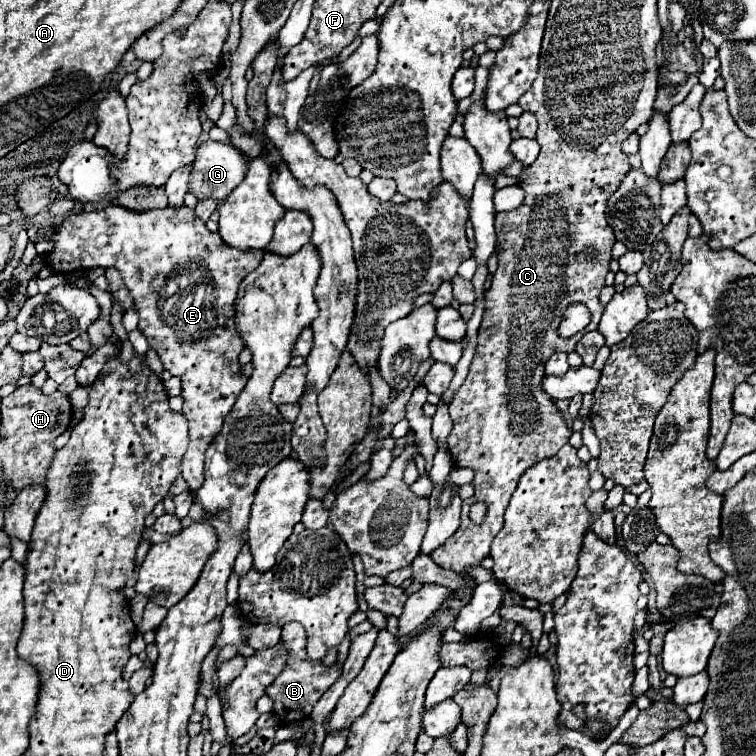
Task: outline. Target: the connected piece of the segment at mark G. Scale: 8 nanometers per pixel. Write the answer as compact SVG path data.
M204 140L196 148L196 160L192 164L188 192L192 192L198 200L212 198L216 202L222 202L246 178L246 170L248 170L248 158L242 152L238 152L234 146L226 146L214 140Z

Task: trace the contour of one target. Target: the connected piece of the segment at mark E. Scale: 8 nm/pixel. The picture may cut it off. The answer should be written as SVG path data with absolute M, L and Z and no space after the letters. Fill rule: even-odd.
M110 204L102 210L80 210L80 212L72 212L68 214L58 226L54 226L54 232L50 234L48 238L54 248L50 252L46 252L46 264L50 266L50 270L54 274L60 274L60 276L68 276L68 274L74 274L74 272L86 272L90 270L92 266L100 266L100 268L116 268L122 276L122 282L126 286L126 290L132 294L134 298L134 308L140 316L140 322L138 322L138 330L146 336L148 340L148 346L152 350L158 352L164 368L172 374L172 376L178 376L182 380L182 398L184 398L184 408L182 408L182 414L188 418L188 424L190 424L190 442L188 442L188 448L186 448L186 454L182 458L182 464L180 464L180 472L182 472L182 478L188 482L190 490L198 490L198 486L202 484L202 478L204 478L204 452L206 452L206 446L210 442L210 438L214 438L214 434L218 434L218 430L222 428L222 422L226 418L226 414L232 410L242 386L246 384L246 380L242 380L242 376L238 376L240 372L240 366L238 366L238 354L242 352L242 340L238 338L238 332L234 330L234 300L236 300L236 294L238 294L238 286L240 282L244 280L244 276L248 272L252 272L254 268L258 268L258 264L262 262L264 258L264 250L238 250L238 248L232 248L228 246L220 234L212 234L202 220L198 220L198 216L194 214L194 210L186 208L186 206L180 206L180 210L170 210L170 208L162 208L162 210L144 210L144 212L136 212L136 210L130 210L130 208L124 208L120 204ZM172 272L180 272L180 290L162 290L162 286L166 286L166 280ZM172 294L176 294L176 300L168 300Z

